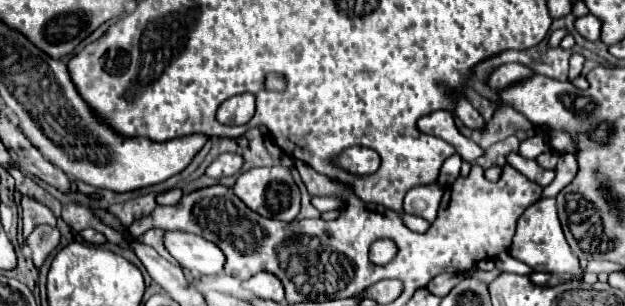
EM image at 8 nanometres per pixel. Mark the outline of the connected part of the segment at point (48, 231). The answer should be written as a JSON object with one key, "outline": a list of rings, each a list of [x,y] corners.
{"outline":[[[41,224],[41,226],[37,226],[29,234],[27,246],[33,252],[33,264],[35,264],[35,268],[41,268],[43,266],[45,258],[57,248],[57,244],[59,244],[59,230],[55,226]]]}

